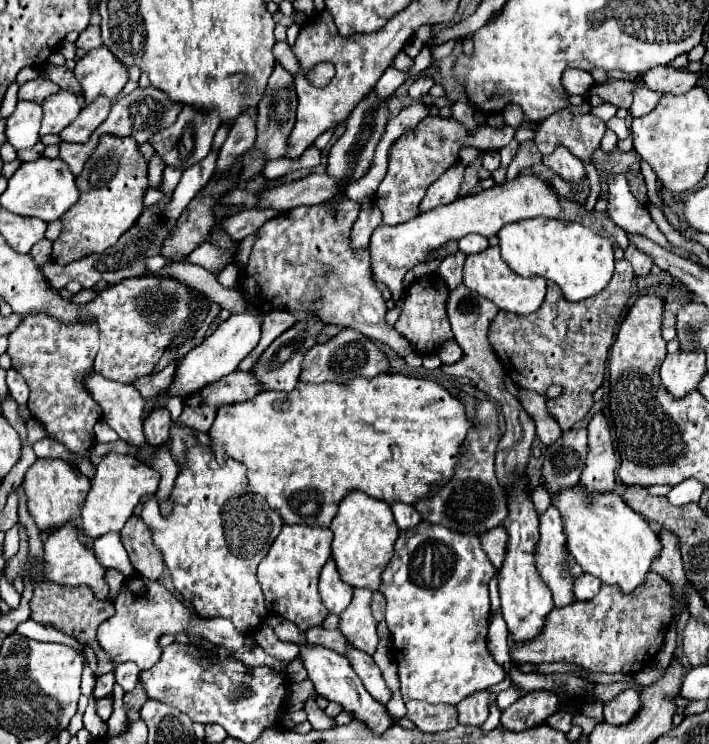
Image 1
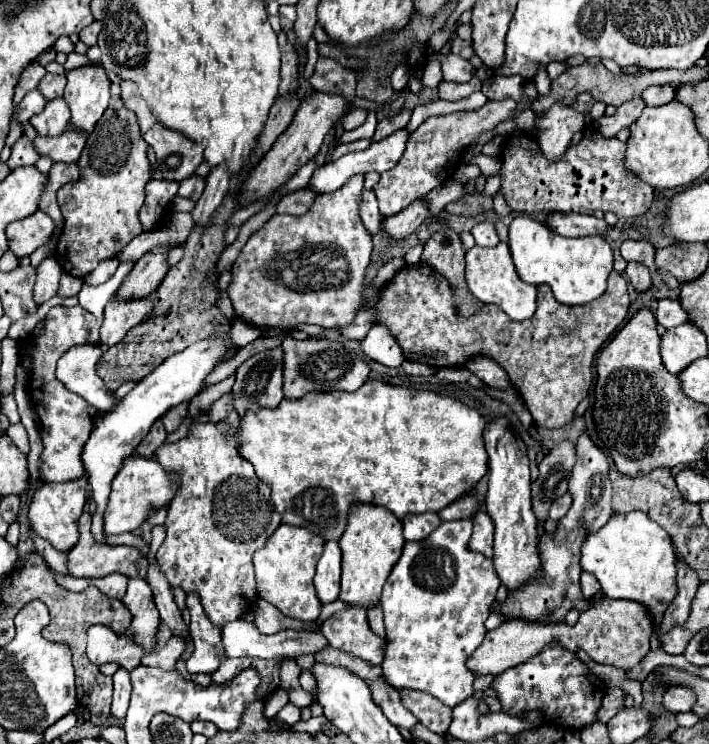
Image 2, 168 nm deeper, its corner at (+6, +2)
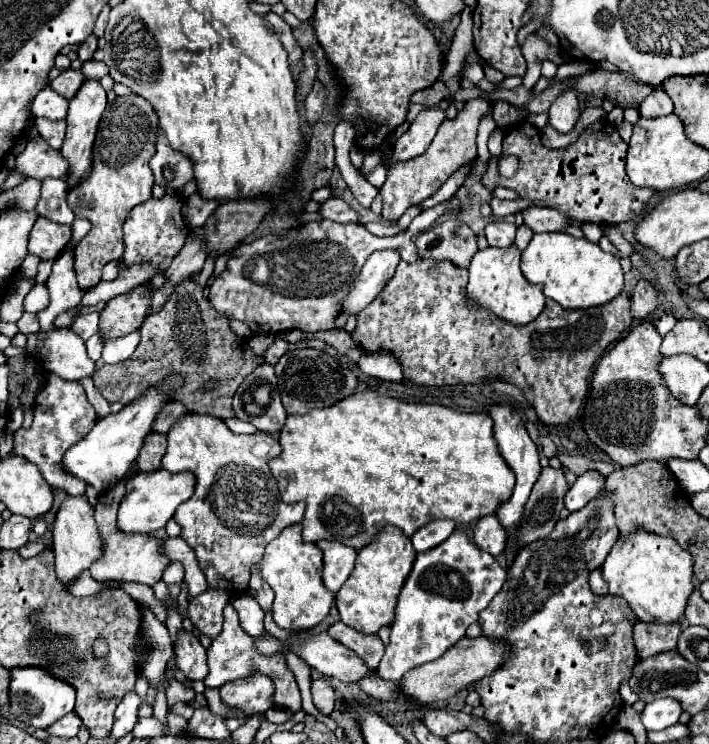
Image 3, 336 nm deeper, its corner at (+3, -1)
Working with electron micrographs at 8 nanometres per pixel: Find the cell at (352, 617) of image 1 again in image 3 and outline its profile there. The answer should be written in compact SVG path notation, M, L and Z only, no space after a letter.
M336 622L334 626L330 626L328 634L334 640L348 646L350 650L354 650L370 668L378 668L378 664L384 656L384 644L376 634L362 634L354 628L346 626L344 622Z

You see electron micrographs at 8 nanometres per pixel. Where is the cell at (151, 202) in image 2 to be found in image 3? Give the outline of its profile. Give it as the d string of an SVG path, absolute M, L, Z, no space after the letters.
M170 192L162 200L150 198L148 202L138 204L130 212L130 216L124 222L126 250L124 250L122 258L118 260L120 270L130 268L132 264L150 264L158 272L164 272L170 266L174 256L182 250L184 240L186 240L186 236L190 232L190 228L182 220L182 204L184 204L184 198L180 194L176 194L176 192Z

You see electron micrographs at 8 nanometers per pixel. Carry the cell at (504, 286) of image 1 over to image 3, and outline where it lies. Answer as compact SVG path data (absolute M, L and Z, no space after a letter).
M514 244L508 248L486 248L476 252L468 268L470 280L466 286L466 300L472 306L488 308L500 320L524 326L538 318L546 304L546 296L542 294L542 288L538 284L530 284L528 280L524 280L524 274L520 270L520 254L522 252Z

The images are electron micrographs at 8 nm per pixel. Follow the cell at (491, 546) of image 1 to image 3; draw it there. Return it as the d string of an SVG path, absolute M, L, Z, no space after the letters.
M484 516L474 526L474 544L492 556L498 556L504 552L506 538L508 534L496 516Z

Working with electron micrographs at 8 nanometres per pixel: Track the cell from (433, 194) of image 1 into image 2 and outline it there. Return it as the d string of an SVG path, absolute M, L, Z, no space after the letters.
M417 199L417 201L413 201L413 205L403 209L401 213L385 219L385 233L389 233L391 241L401 241L401 239L409 237L429 217L431 215L429 215L427 201Z

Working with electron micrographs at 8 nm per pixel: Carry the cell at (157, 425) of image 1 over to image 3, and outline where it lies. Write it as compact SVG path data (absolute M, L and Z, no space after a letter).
M158 432L148 434L144 440L144 448L140 450L140 454L136 458L140 470L144 470L144 472L158 470L162 464L164 452L166 452L166 436L158 434Z

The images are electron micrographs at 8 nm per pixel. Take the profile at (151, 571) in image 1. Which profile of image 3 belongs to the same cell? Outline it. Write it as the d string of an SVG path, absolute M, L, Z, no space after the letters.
M186 630L178 634L176 642L176 662L188 680L204 680L208 676L206 664L206 648L198 642L198 638Z

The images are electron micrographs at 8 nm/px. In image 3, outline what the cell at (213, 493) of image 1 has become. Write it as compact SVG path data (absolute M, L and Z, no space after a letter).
M200 414L182 416L166 436L168 448L162 468L172 473L190 470L196 474L194 496L180 504L174 514L174 520L182 526L182 538L194 548L210 586L232 588L242 594L250 580L250 566L262 560L266 544L280 536L286 526L304 518L306 504L282 502L268 466L272 458L282 454L280 442L266 432L254 436L234 434L222 418Z

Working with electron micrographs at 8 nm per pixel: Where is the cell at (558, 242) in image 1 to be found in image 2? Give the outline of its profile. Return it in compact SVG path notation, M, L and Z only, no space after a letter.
M519 215L509 225L509 251L515 263L515 269L519 277L525 283L541 285L547 283L555 291L555 299L563 305L583 305L593 299L597 299L607 289L607 277L613 269L613 253L611 245L603 237L561 237L553 229L549 229L545 223L535 221L527 215Z

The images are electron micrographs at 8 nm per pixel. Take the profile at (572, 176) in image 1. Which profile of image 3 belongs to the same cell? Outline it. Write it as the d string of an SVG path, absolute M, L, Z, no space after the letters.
M564 90L550 108L550 126L558 132L570 132L578 122L578 94L576 90Z

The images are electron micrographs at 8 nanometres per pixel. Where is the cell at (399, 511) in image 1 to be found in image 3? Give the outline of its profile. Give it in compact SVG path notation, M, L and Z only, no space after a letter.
M432 520L432 524L420 528L412 536L412 544L414 544L416 552L432 550L438 544L442 544L454 532L454 528L456 528L456 524L452 520Z

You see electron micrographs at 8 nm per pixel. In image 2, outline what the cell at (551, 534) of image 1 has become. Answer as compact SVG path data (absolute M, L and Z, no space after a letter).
M565 493L565 495L561 495L561 497L551 505L551 509L549 509L549 519L557 523L557 521L569 511L569 507L571 507L571 497L569 497L569 493Z

